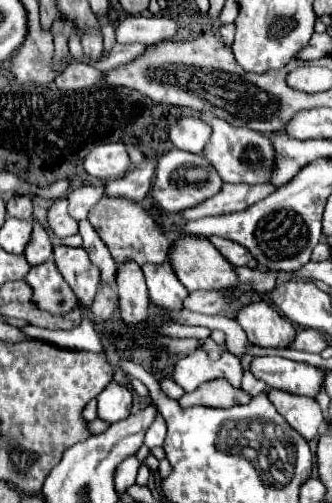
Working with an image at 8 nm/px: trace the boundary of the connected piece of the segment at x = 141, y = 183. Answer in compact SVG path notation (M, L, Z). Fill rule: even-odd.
M144 157L144 161L128 171L120 179L112 179L106 183L106 195L112 197L130 197L136 201L142 201L152 185L152 177L156 175L156 159L154 157Z

